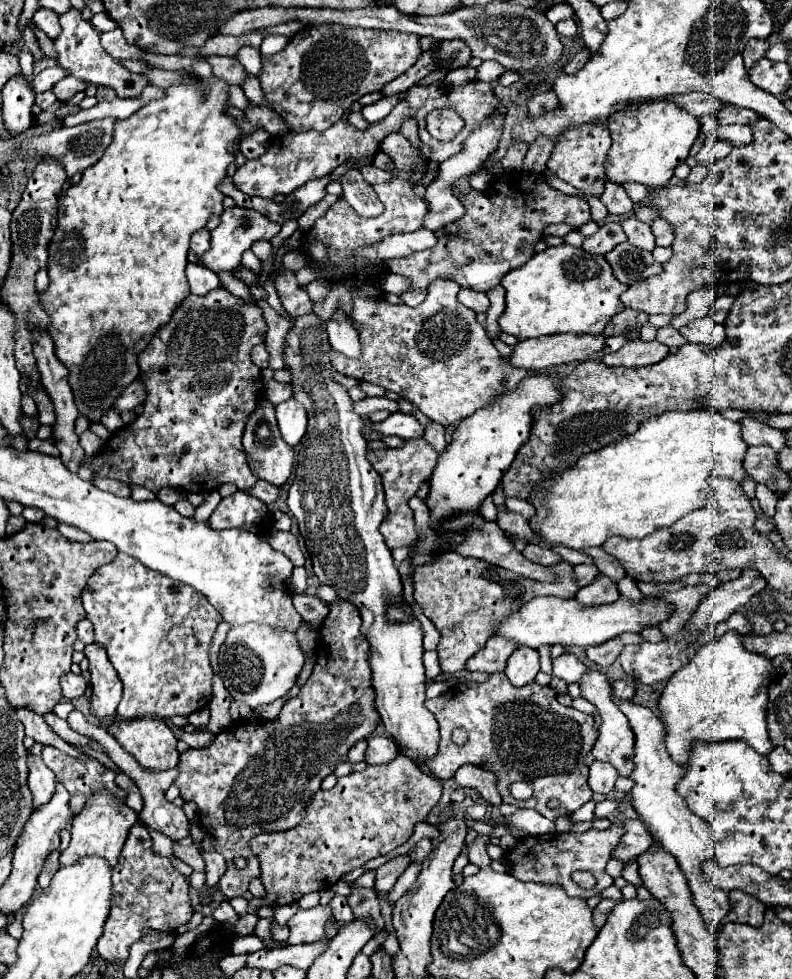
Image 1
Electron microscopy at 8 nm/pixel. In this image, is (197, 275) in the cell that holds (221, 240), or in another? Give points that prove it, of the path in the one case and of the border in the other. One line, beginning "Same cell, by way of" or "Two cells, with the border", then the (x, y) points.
Two cells, with the border (200, 263), (201, 265), (204, 265), (206, 268), (208, 268), (208, 270), (211, 270), (212, 272), (215, 272), (217, 275), (219, 275)

